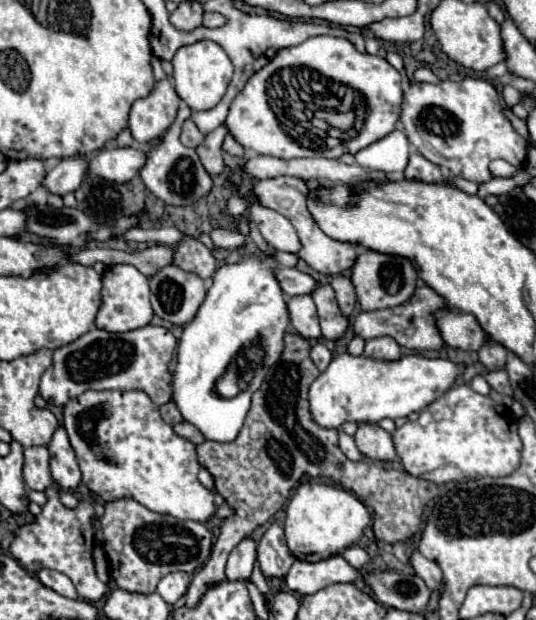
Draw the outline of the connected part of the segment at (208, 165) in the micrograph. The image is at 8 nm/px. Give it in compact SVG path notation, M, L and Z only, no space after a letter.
M219 126L215 128L211 134L205 136L203 144L197 148L197 154L205 166L205 170L215 176L215 174L221 174L223 172L223 150L221 150L221 144L223 144L223 138L227 134L227 126Z

